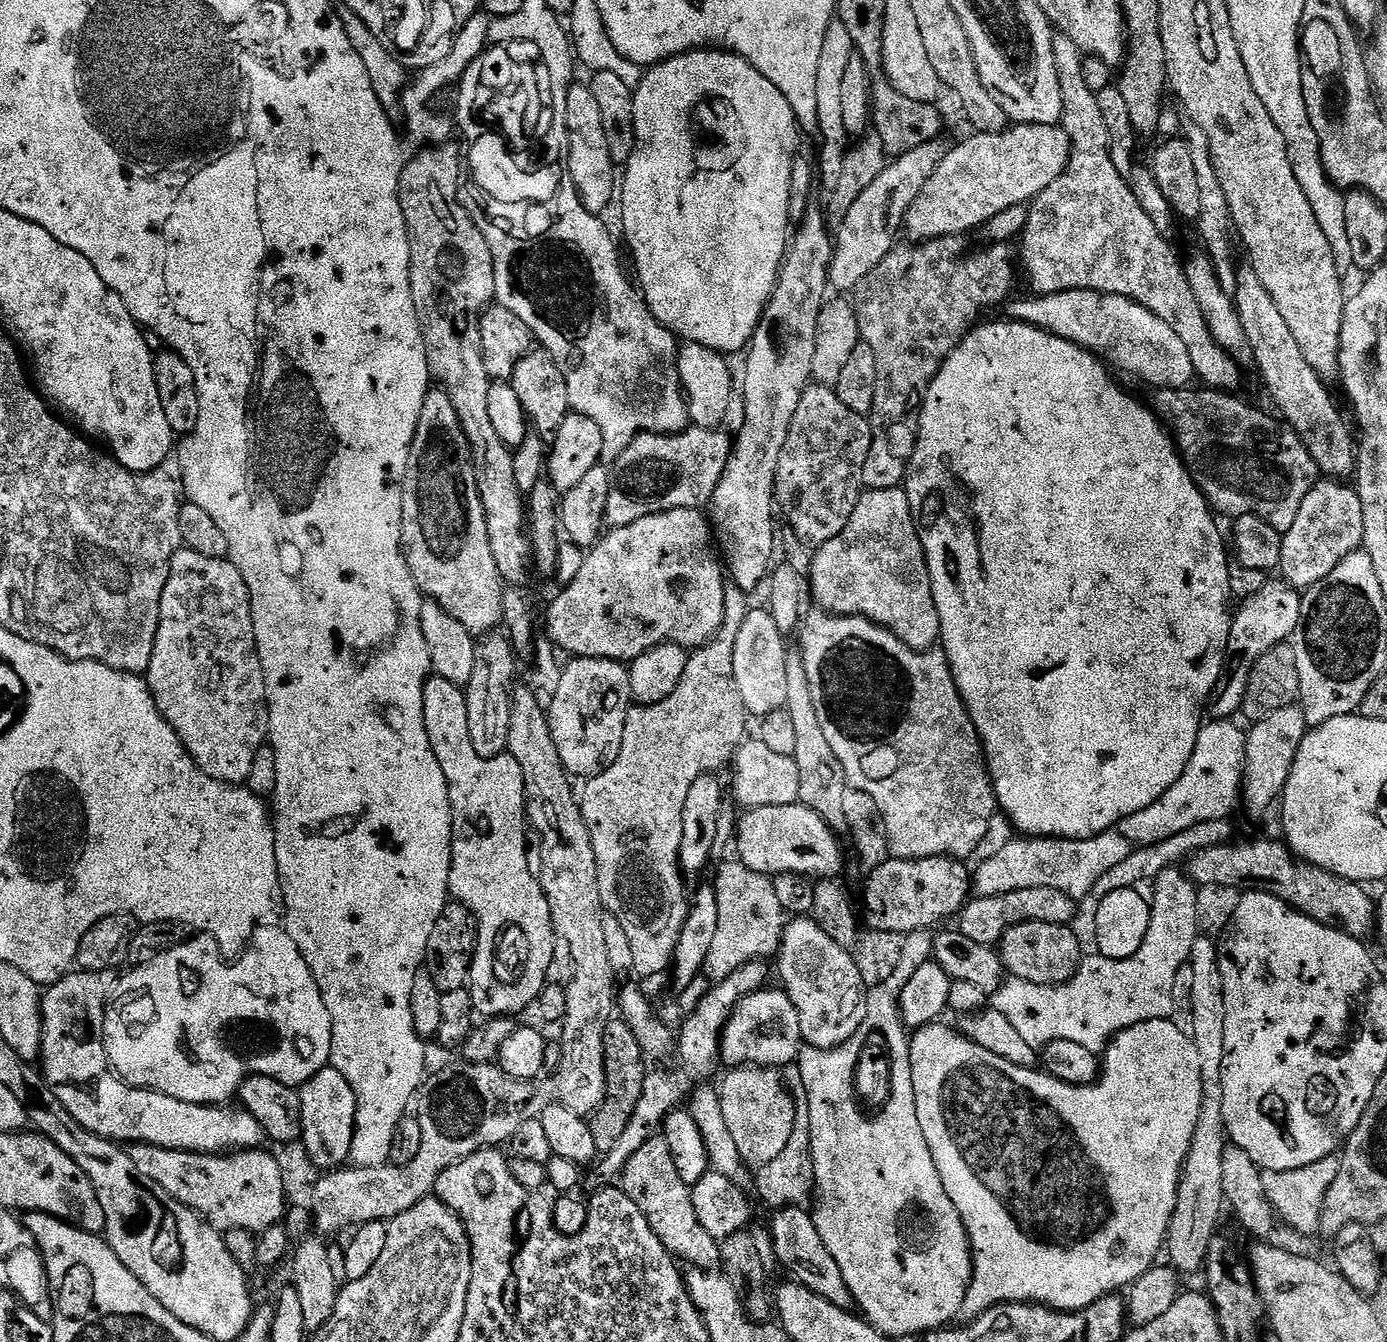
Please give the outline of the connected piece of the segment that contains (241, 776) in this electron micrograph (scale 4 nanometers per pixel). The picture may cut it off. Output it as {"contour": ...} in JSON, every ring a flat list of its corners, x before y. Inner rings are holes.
{"contour":[[185,546,174,554,174,558,170,562,170,578,166,582,166,590,162,590,158,634,154,638,154,654,150,658,146,679,158,710,164,715,166,722,170,722,170,726,174,726,178,738,184,743,197,766,206,774,210,774,210,778,223,784,247,785,250,770,254,767,254,758,258,758,258,750,262,750,268,744,268,687,254,638,252,596,248,592,242,574,232,565,231,560,210,558]]}

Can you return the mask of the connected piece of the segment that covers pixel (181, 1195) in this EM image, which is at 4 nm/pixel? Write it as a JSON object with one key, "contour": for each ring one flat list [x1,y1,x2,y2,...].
{"contour":[[130,1144,126,1150,130,1154,130,1162,134,1162,134,1166,138,1166,141,1174,146,1174,146,1178,150,1178,150,1182,158,1182,158,1186,162,1186,162,1190,166,1190,166,1194,170,1194,180,1204,185,1204,190,1210,194,1210,198,1215,203,1216,208,1223,213,1224,215,1228,220,1229,221,1233,230,1230,246,1230,247,1232,261,1233,267,1228,277,1227,281,1223,280,1220,284,1216,284,1206,286,1207,286,1197,283,1190,282,1172,279,1170,279,1162,277,1157,271,1152,265,1150,237,1150,231,1154,209,1154,206,1152,179,1152,178,1150,166,1150,158,1146,150,1146,149,1144]]}

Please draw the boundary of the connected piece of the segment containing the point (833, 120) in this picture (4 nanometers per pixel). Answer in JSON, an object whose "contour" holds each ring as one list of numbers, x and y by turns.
{"contour":[[833,18,830,26,826,30,826,42,822,42,822,58,818,61,818,133,819,139,824,141,820,144,820,164,818,160,818,180,822,185,825,193,832,192,838,186,838,178,842,174,842,162,846,158,850,147,850,137,846,126,842,126,842,81,846,74,846,65,850,63,850,58,856,55,856,47,854,41,850,38,846,26,842,26,842,22,838,18]]}

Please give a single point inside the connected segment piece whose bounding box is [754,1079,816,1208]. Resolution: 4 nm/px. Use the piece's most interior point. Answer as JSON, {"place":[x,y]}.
{"place":[788,1181]}

